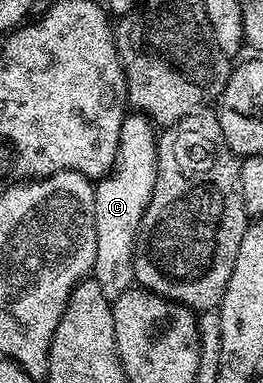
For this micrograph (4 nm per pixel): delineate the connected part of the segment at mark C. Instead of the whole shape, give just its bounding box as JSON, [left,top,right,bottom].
[91,113,158,300]

